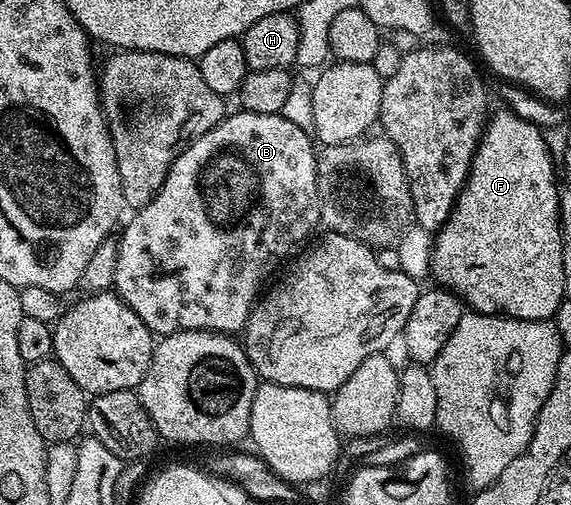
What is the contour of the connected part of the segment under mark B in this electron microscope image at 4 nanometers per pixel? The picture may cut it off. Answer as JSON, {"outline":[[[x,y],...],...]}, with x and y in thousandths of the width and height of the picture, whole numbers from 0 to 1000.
{"outline":[[[406,220],[392,230],[385,246],[373,250],[373,257],[352,265],[352,273],[345,273],[315,301],[296,337],[282,376],[275,376],[270,392],[252,412],[242,414],[231,426],[236,430],[224,440],[215,469],[207,469],[208,493],[205,495],[200,576],[235,614],[240,630],[247,630],[247,638],[254,638],[254,646],[280,667],[294,665],[299,657],[322,657],[324,653],[359,653],[392,661],[424,659],[457,578],[454,554],[464,552],[543,463],[545,451],[560,450],[555,329],[552,327],[555,293],[546,271],[524,250],[517,250],[513,242],[506,242],[506,236],[496,228],[417,220]]]}

